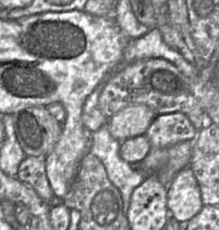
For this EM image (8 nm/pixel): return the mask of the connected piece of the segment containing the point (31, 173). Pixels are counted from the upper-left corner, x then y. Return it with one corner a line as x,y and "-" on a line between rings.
26,156
19,165
16,178
34,189
46,203
54,197
46,175
45,157

